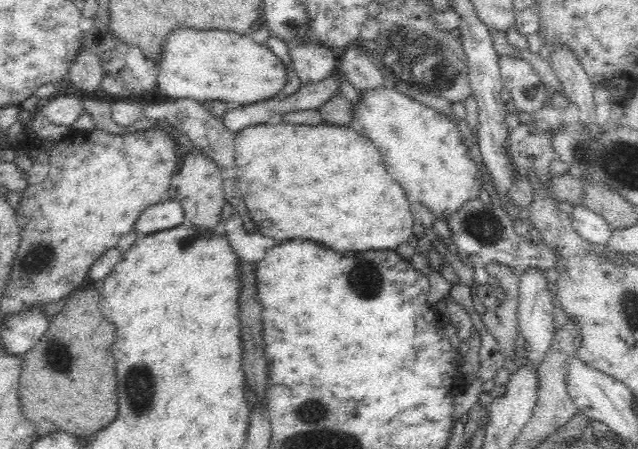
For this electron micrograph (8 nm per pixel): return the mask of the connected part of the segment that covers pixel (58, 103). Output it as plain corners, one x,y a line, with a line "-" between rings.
57,96
42,102
37,110
46,116
52,124
57,126
70,126
83,114
84,108
81,100
75,96

